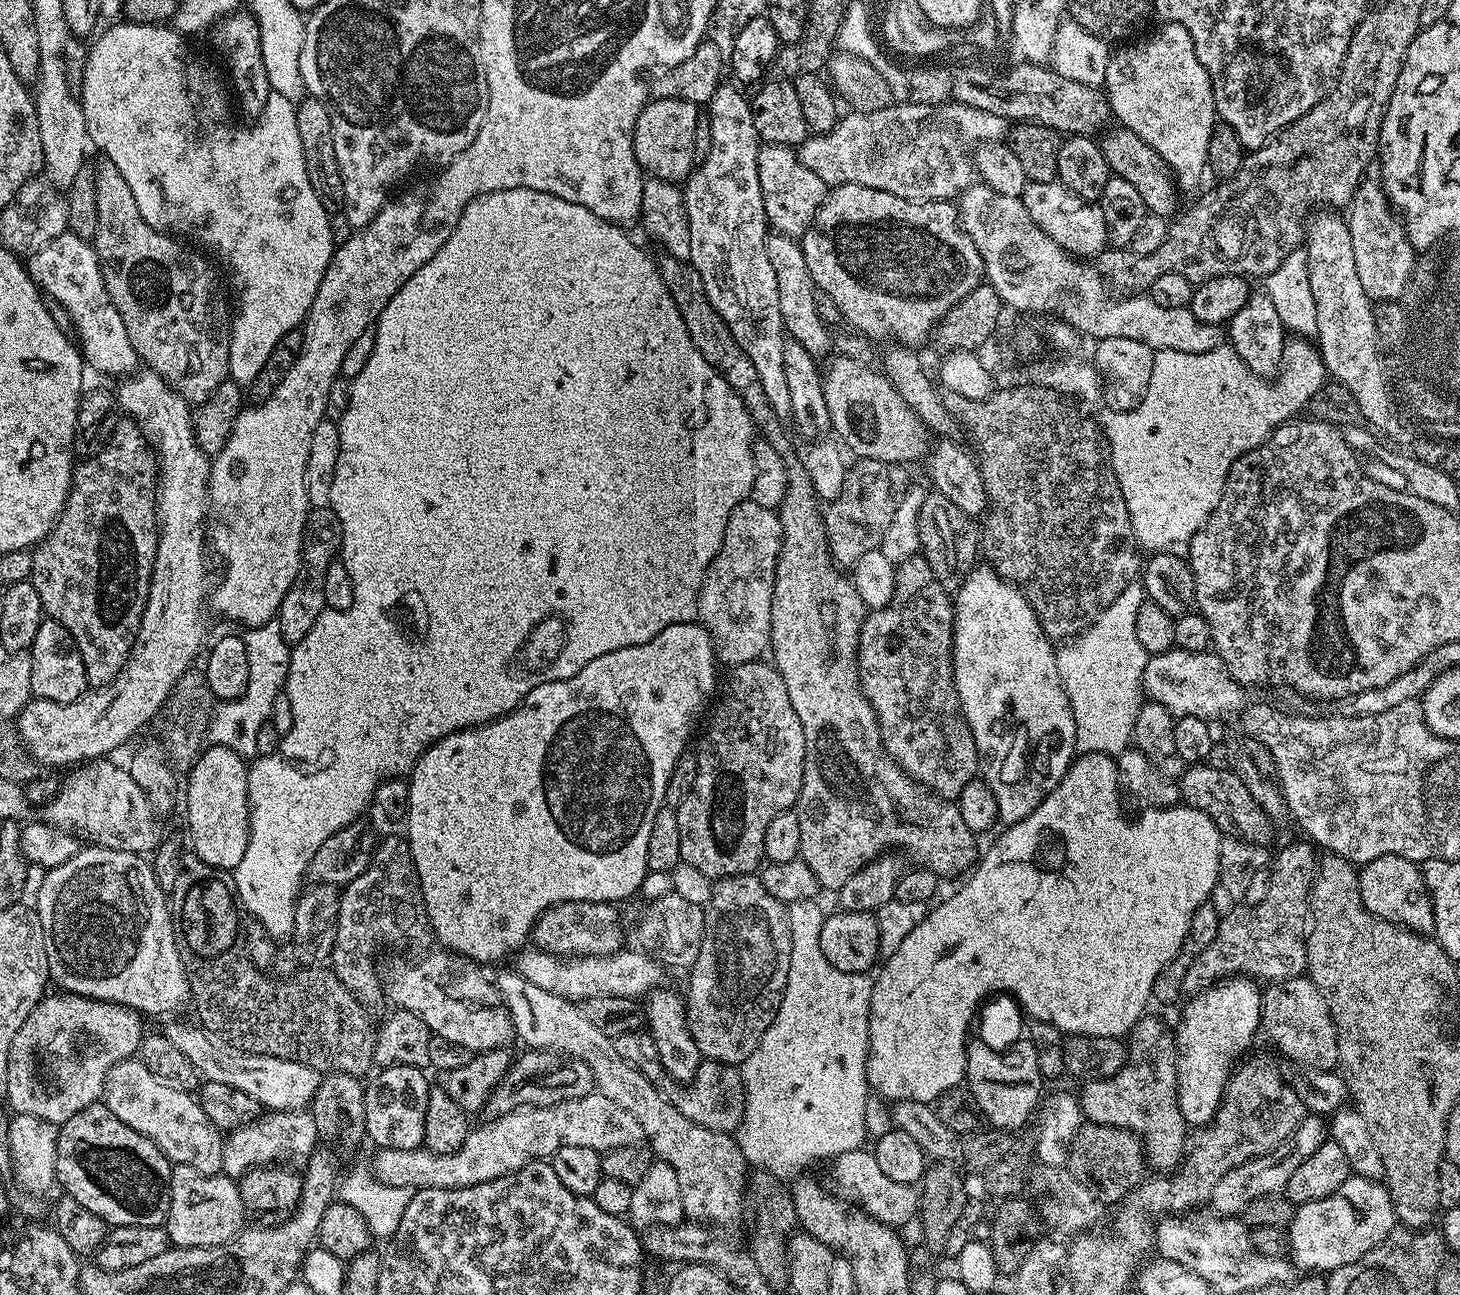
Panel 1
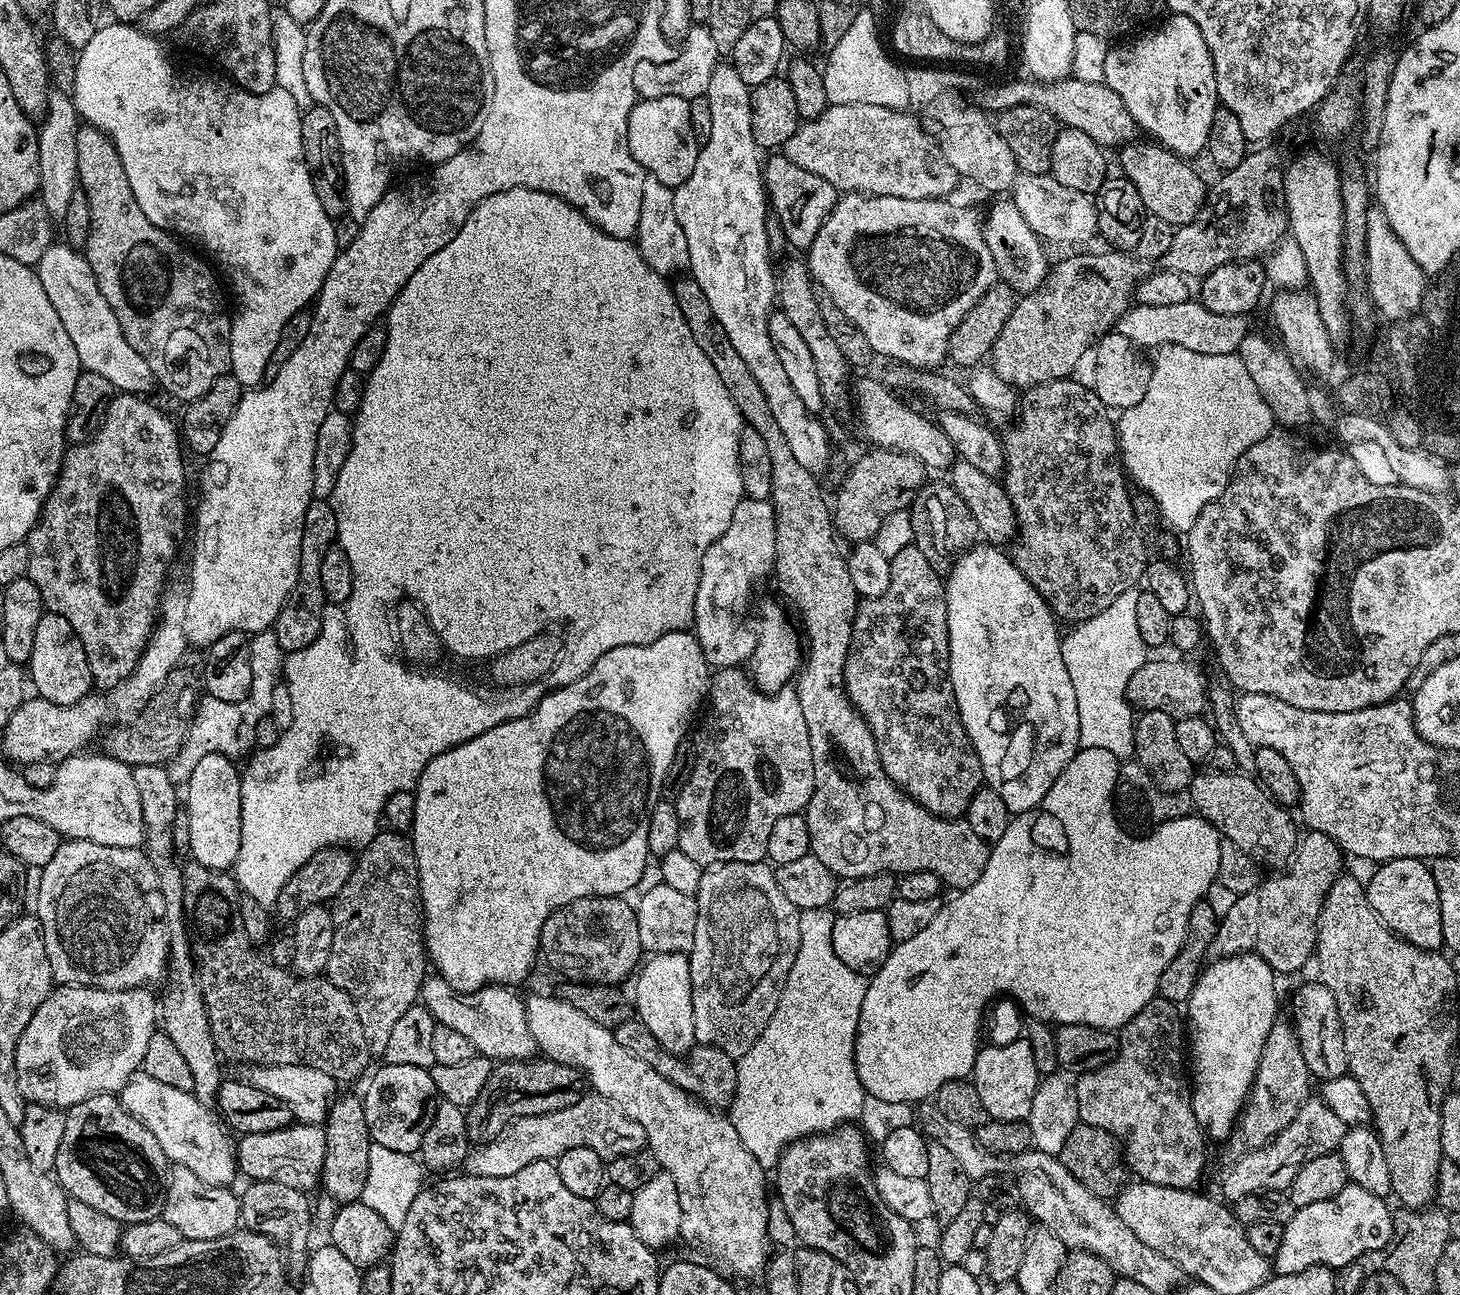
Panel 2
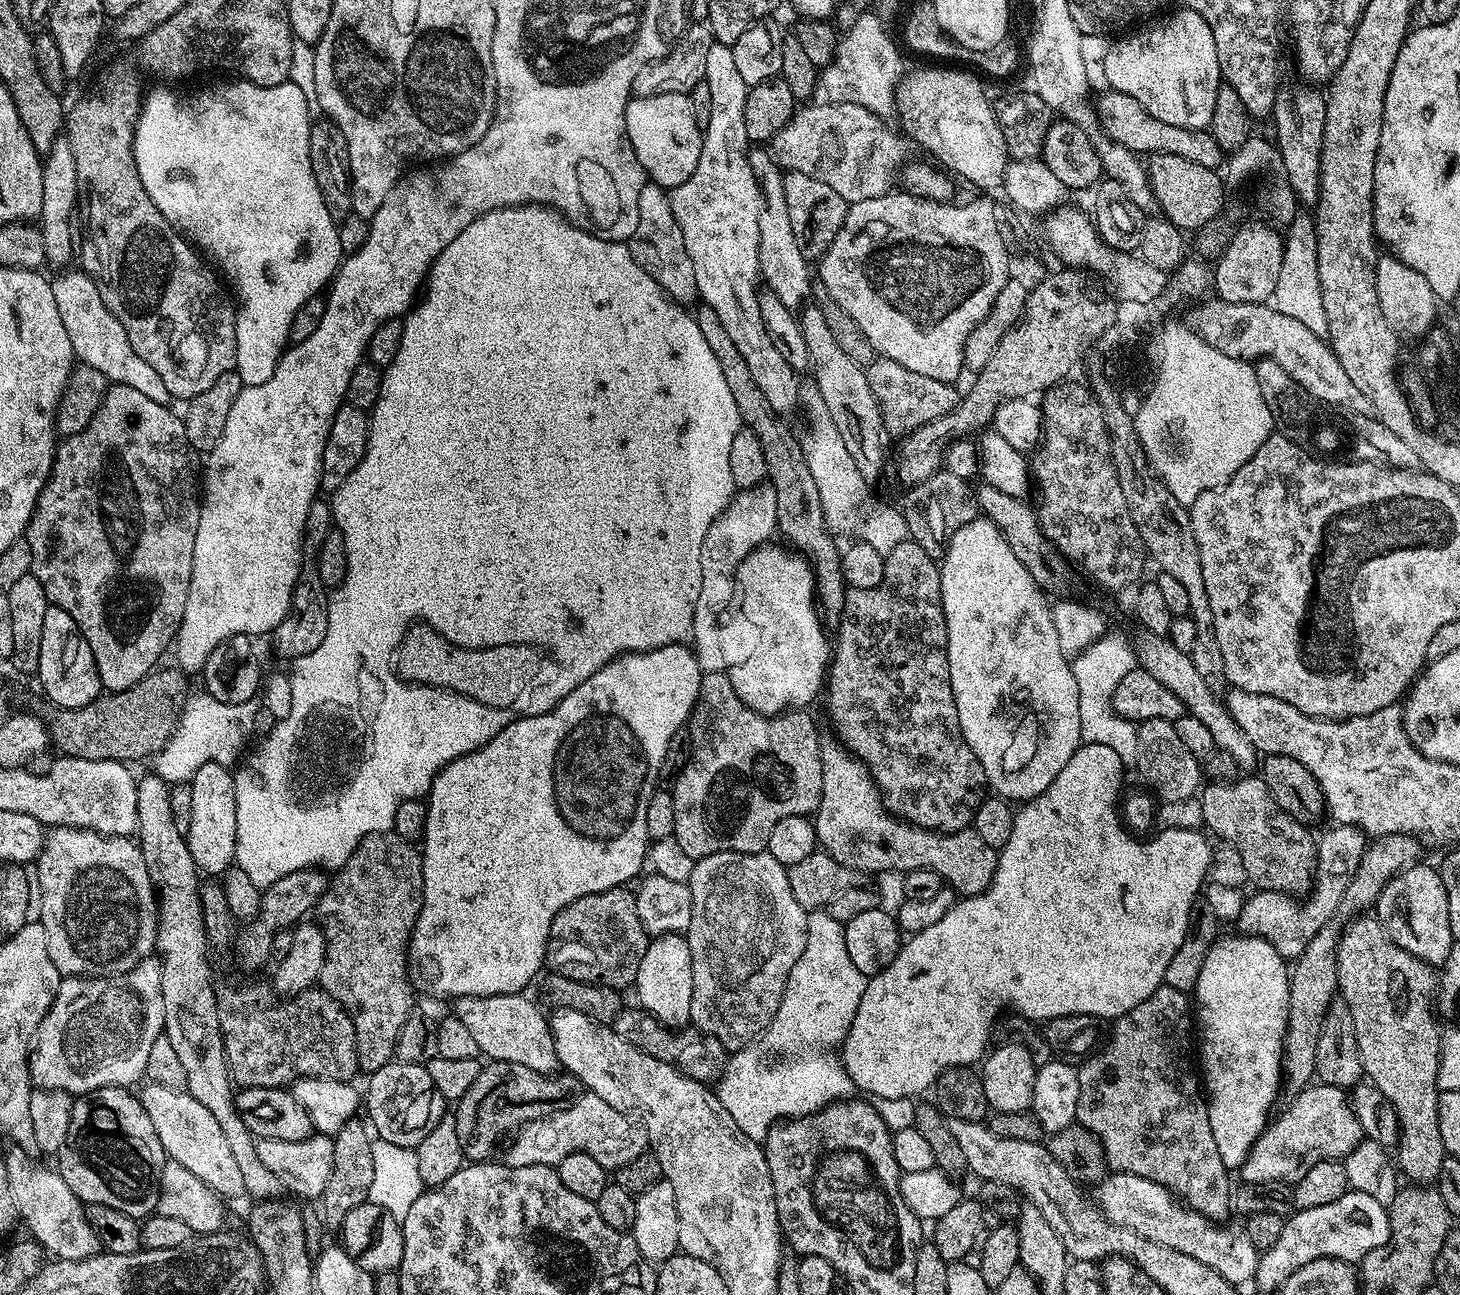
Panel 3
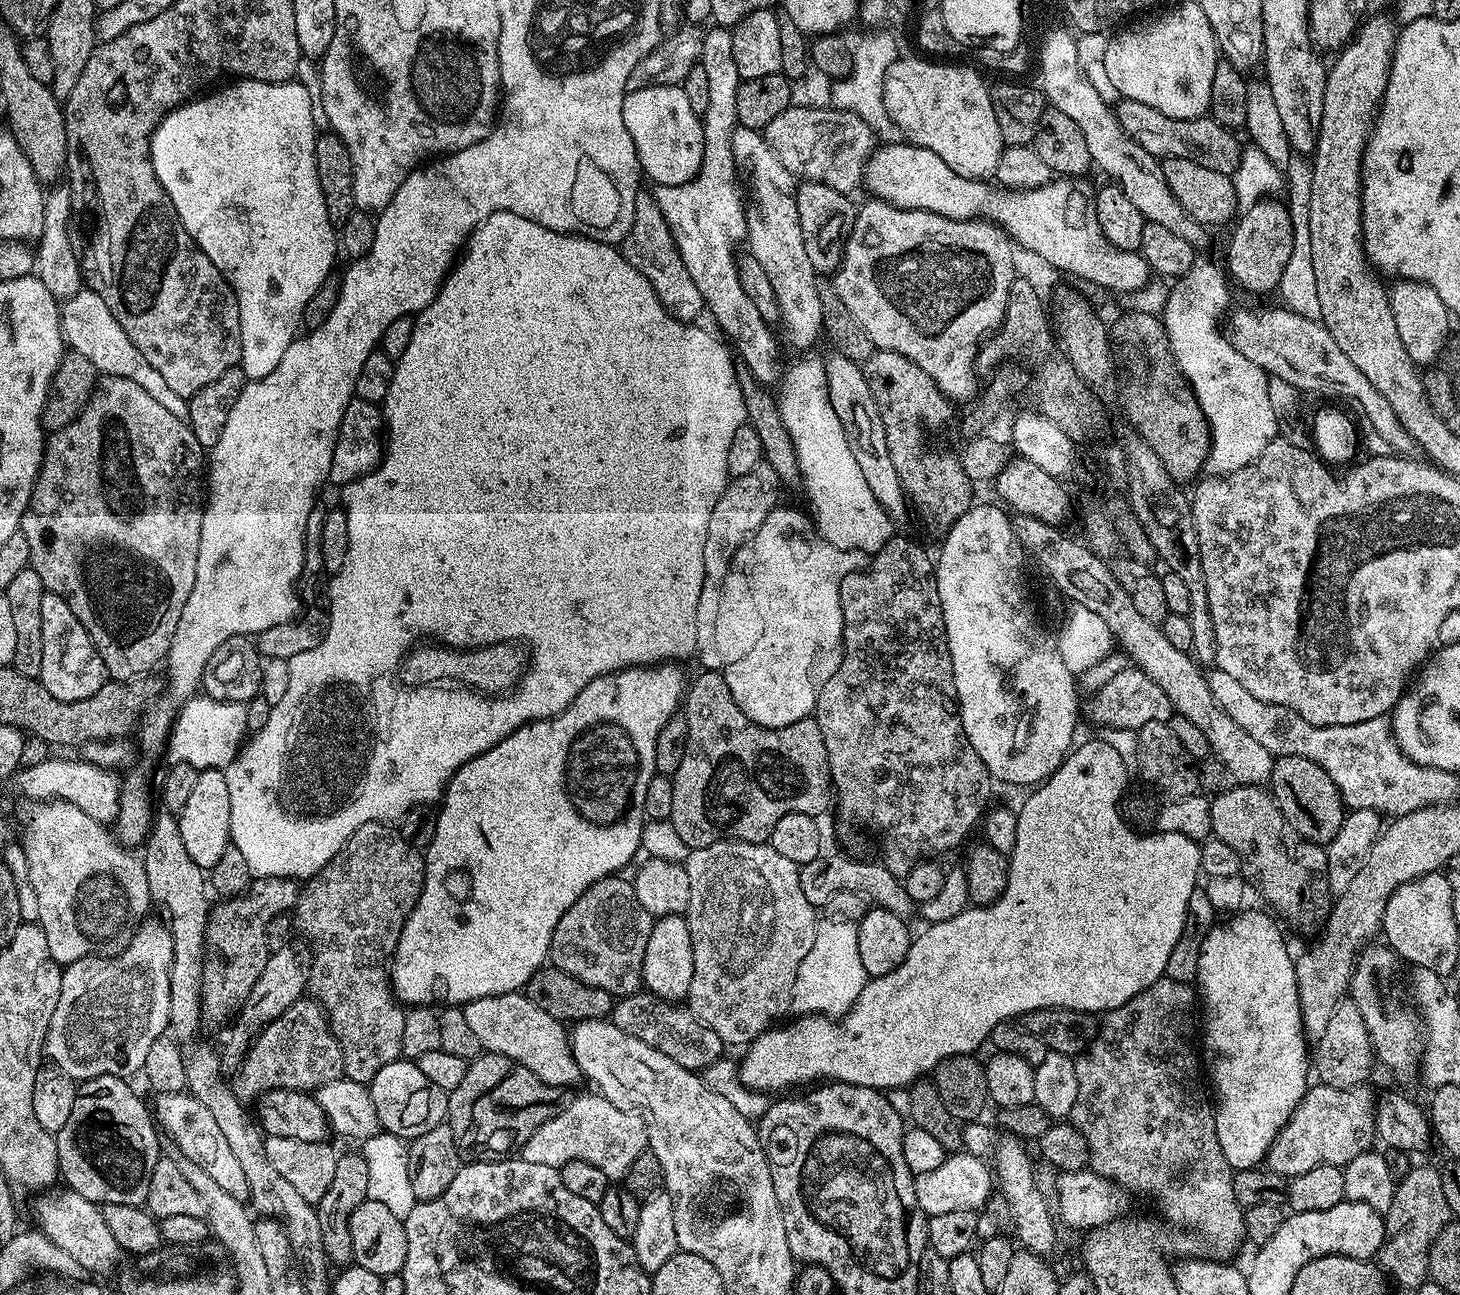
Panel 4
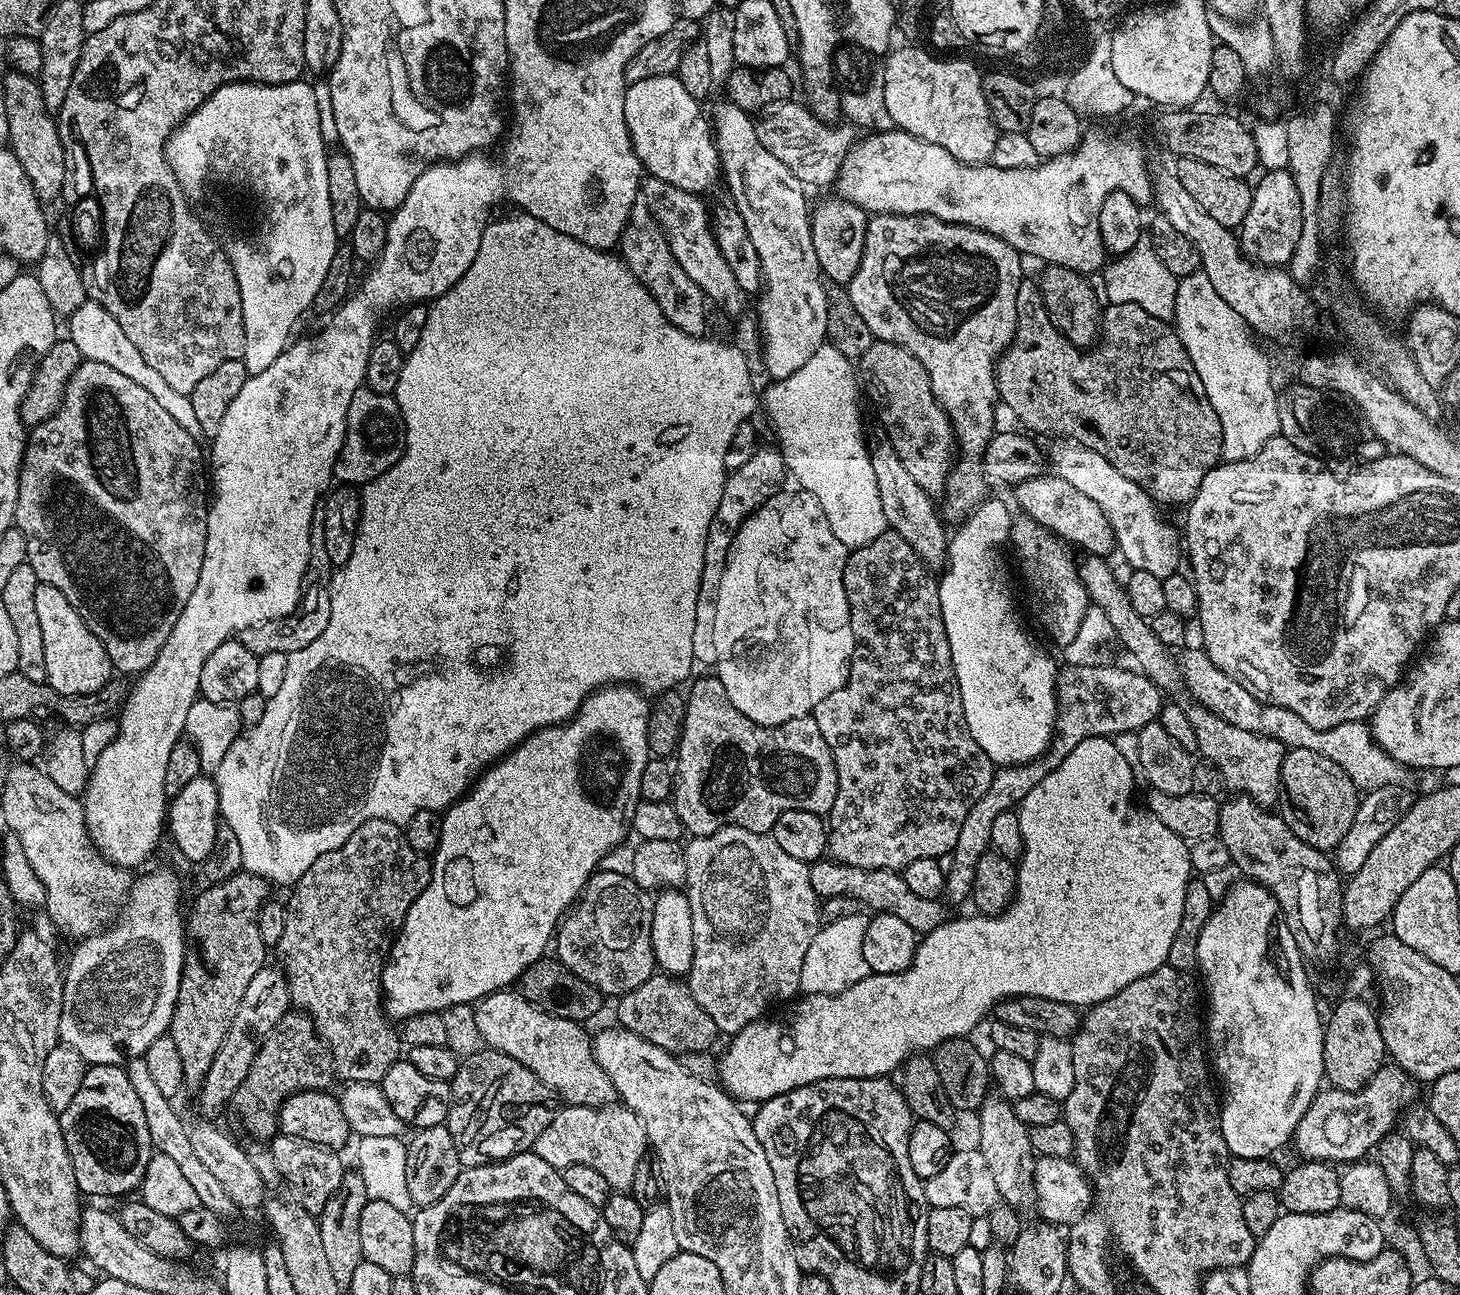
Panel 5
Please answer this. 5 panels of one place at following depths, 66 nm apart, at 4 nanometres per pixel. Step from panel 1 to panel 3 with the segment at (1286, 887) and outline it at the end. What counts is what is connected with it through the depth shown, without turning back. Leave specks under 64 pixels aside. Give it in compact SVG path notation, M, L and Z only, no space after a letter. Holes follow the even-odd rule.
M1336 824L1332 826L1329 832L1322 833L1316 840L1314 883L1307 895L1298 903L1297 897L1289 896L1287 892L1253 891L1253 896L1249 895L1241 908L1238 909L1238 916L1240 916L1239 931L1250 936L1262 937L1262 939L1274 946L1274 950L1278 950L1280 956L1285 958L1300 956L1302 950L1306 950L1310 938L1314 938L1314 934L1318 934L1318 930L1322 930L1324 925L1333 919L1332 915L1335 917L1339 913L1340 900L1346 894L1346 886L1350 886L1353 874L1358 870L1360 858L1364 855L1365 847L1366 837L1359 827L1351 824Z

